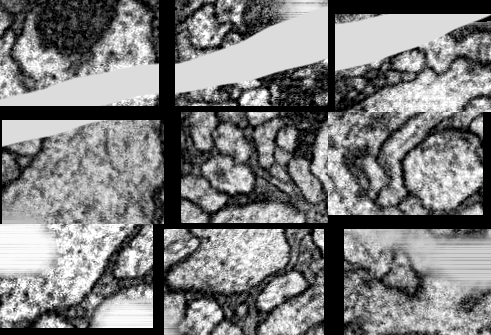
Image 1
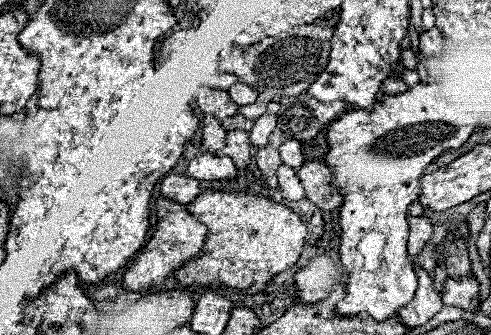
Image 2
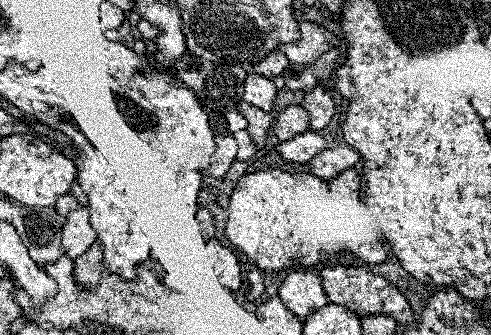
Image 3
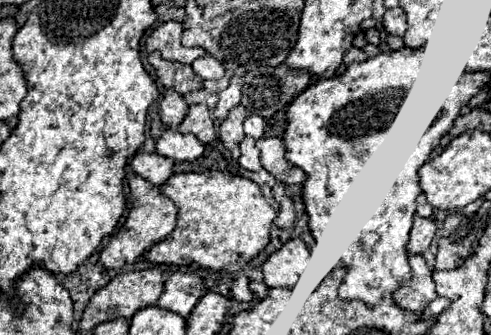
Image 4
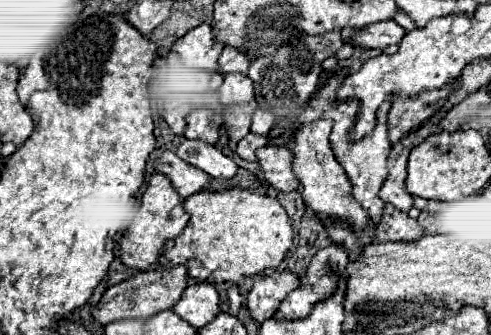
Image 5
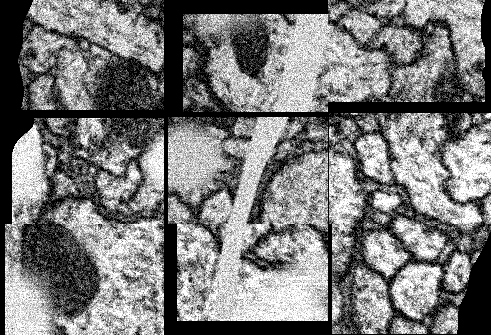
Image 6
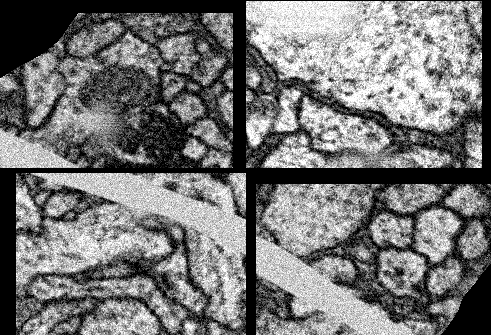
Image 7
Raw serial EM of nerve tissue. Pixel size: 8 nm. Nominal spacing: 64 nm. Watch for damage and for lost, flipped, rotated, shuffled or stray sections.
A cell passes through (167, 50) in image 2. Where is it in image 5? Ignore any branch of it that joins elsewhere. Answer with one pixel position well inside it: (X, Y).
(199, 50)

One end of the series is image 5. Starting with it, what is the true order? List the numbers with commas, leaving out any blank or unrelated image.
5, 7, 1, 3, 6, 4, 2

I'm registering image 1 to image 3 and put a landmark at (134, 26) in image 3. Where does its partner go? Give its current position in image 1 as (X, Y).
(387, 67)

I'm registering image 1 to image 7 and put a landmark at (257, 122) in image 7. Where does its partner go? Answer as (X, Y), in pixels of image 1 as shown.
(234, 176)

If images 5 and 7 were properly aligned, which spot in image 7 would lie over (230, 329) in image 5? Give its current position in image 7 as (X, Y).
(390, 268)

